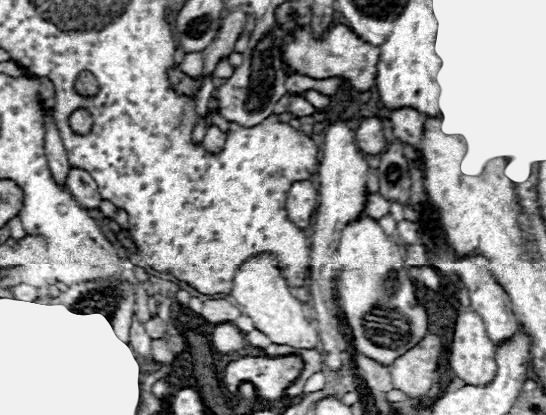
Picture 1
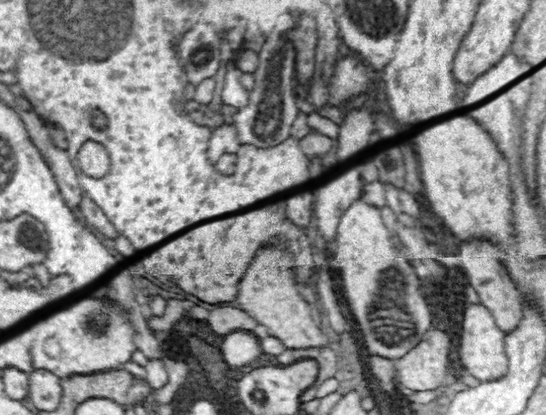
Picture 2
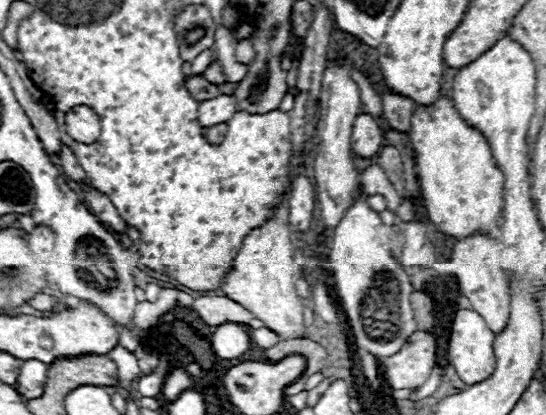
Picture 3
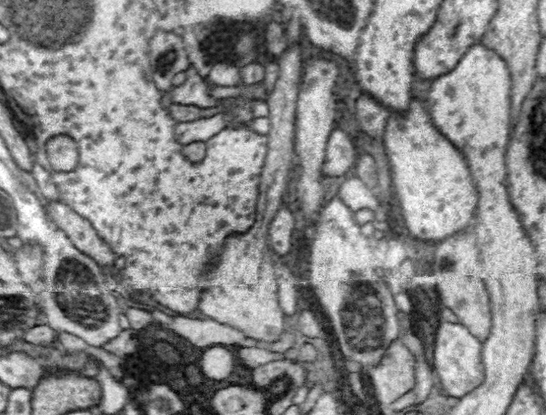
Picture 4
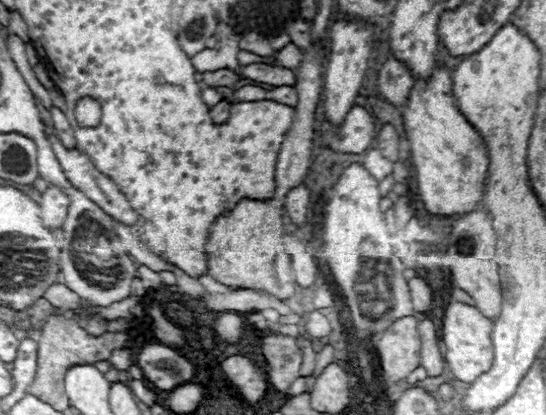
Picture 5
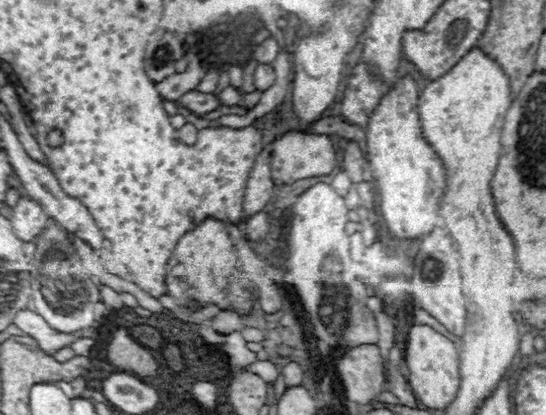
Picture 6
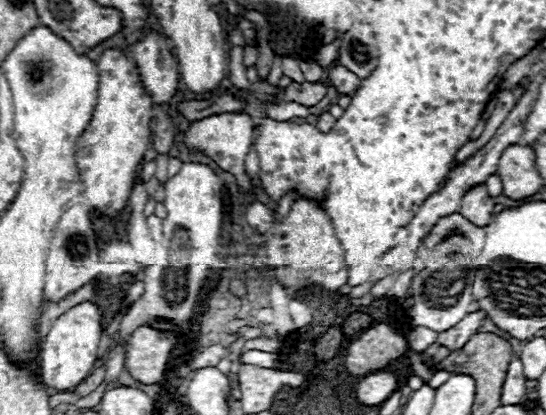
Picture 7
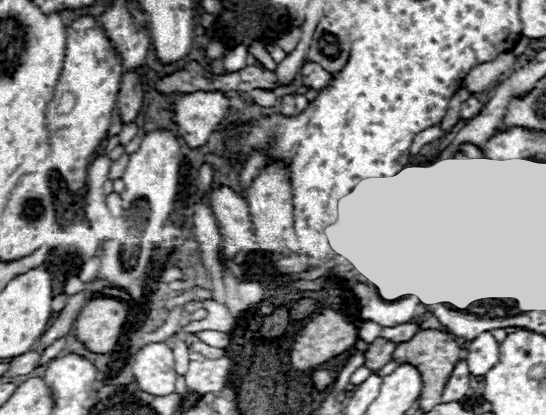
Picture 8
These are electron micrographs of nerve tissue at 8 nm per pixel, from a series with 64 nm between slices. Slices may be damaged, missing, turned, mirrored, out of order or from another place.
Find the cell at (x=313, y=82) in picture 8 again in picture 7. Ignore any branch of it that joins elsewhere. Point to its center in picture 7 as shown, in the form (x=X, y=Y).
(x=344, y=81)

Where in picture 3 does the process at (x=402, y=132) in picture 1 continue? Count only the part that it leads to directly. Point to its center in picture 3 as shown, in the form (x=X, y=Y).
(x=398, y=111)

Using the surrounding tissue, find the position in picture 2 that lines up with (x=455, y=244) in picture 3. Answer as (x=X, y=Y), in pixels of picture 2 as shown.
(x=458, y=237)

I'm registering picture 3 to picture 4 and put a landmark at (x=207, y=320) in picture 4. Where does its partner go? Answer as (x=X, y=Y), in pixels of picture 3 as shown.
(x=223, y=298)

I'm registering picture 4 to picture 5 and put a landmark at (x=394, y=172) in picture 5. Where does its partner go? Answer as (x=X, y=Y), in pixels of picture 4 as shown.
(x=373, y=195)

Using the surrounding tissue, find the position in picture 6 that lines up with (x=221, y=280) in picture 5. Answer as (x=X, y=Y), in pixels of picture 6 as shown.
(x=186, y=304)

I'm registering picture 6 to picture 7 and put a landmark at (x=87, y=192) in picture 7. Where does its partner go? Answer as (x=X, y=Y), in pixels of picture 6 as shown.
(x=424, y=212)

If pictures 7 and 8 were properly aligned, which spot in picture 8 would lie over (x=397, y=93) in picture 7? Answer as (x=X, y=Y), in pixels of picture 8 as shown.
(x=363, y=83)

